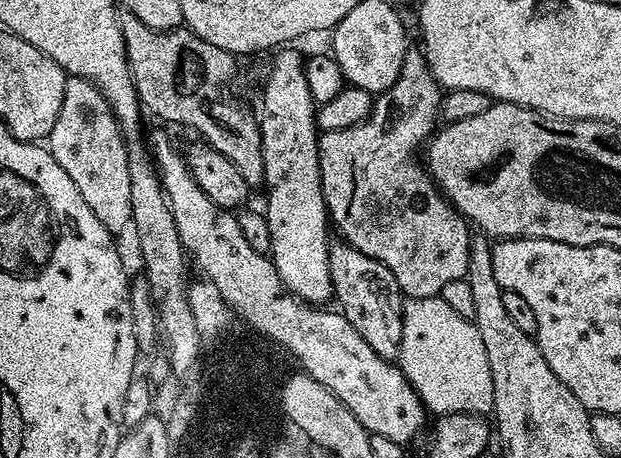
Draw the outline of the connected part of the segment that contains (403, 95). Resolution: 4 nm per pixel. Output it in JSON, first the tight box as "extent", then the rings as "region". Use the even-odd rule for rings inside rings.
{"extent":[318,48,471,298],"region":[[[407,48],[396,83],[374,97],[369,117],[358,125],[344,127],[344,131],[322,133],[318,138],[320,179],[329,224],[338,228],[345,244],[384,263],[396,275],[396,283],[407,298],[439,296],[449,282],[465,278],[468,273],[471,226],[442,196],[420,160],[420,150],[439,124],[443,96],[444,90],[430,74],[421,48]]]}

